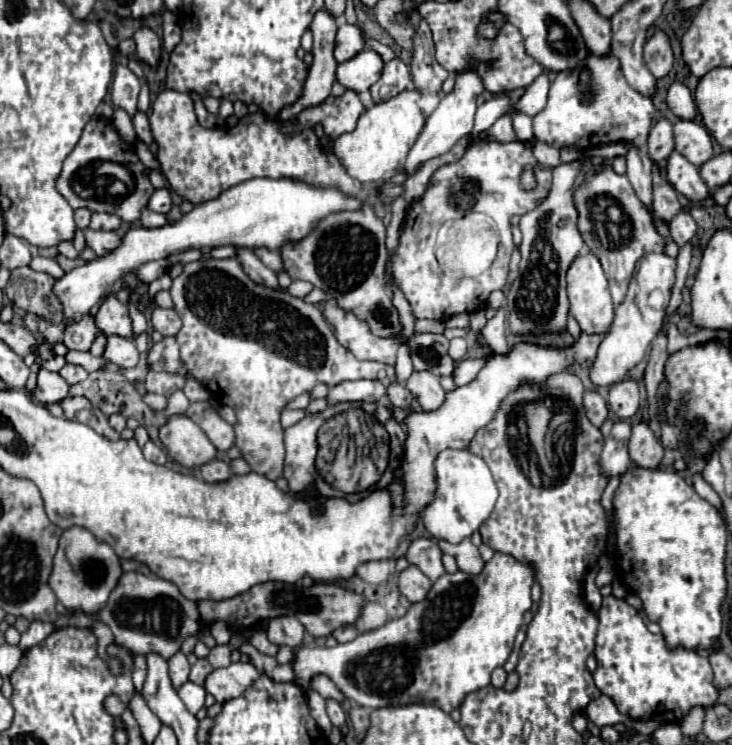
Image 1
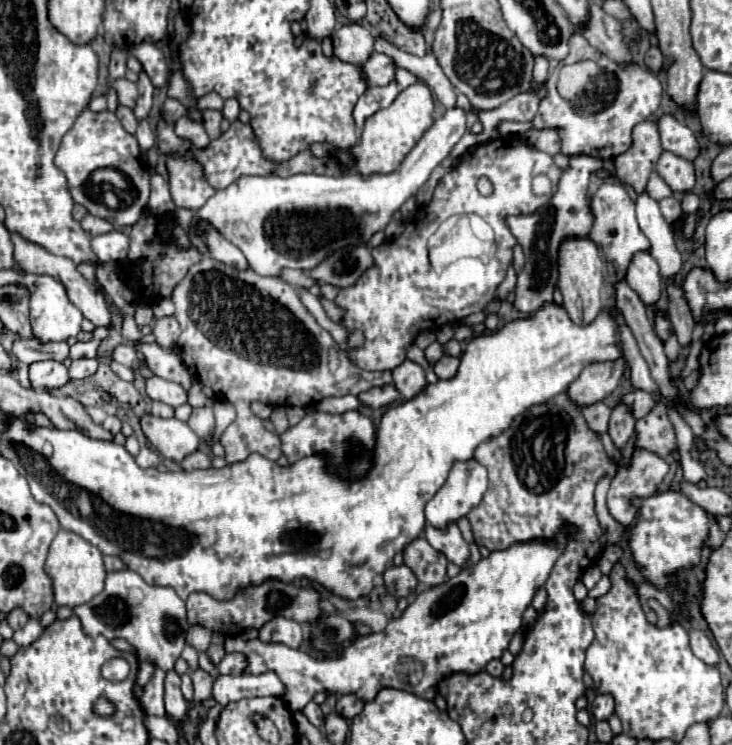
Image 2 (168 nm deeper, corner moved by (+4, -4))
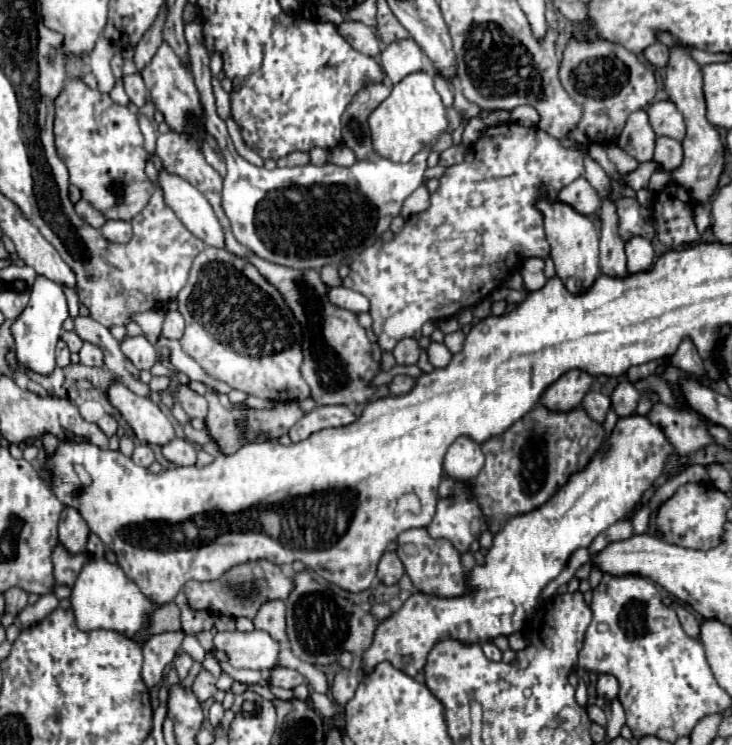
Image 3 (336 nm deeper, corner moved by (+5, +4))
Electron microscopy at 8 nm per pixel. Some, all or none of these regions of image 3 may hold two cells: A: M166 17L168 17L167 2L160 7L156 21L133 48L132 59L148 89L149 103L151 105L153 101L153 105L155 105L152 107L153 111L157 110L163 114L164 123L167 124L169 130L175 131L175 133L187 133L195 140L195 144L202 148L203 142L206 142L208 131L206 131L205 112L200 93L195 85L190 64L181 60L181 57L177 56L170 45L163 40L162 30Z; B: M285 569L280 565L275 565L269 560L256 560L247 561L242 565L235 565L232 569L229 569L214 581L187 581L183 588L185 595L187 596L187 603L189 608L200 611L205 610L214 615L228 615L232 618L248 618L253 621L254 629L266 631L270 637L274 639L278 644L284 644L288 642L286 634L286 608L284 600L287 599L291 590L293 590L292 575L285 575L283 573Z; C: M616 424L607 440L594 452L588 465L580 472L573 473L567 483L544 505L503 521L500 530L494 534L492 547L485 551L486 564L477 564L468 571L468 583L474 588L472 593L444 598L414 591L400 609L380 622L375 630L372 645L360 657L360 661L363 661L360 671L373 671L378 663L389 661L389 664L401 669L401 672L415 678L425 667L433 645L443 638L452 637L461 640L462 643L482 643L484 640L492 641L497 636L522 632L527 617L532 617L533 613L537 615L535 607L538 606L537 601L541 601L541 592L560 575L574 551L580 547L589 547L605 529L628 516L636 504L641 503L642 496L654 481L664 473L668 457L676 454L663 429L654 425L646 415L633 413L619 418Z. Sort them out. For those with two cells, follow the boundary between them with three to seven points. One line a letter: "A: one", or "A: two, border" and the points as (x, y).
A: two, border (164, 42), (155, 51), (149, 62), (139, 71)
B: two, border (283, 600), (267, 600), (252, 619)
C: one

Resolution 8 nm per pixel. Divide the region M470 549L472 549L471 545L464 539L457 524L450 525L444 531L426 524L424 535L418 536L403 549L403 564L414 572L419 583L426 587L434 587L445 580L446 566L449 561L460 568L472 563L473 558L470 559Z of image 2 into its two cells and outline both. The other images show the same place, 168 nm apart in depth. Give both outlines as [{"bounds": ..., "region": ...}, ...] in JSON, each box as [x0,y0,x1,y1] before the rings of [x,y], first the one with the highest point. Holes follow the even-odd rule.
[{"bounds":[424,524,473,568],"region":[[[426,524],[424,536],[434,549],[445,555],[448,562],[450,561],[460,568],[472,563],[473,558],[470,559],[470,549],[472,547],[464,539],[457,524],[450,525],[444,531]]]},{"bounds":[403,535,448,587],"region":[[[424,535],[418,536],[403,549],[403,560],[403,564],[414,572],[418,582],[426,587],[440,585],[446,578],[448,559],[434,549]]]}]

